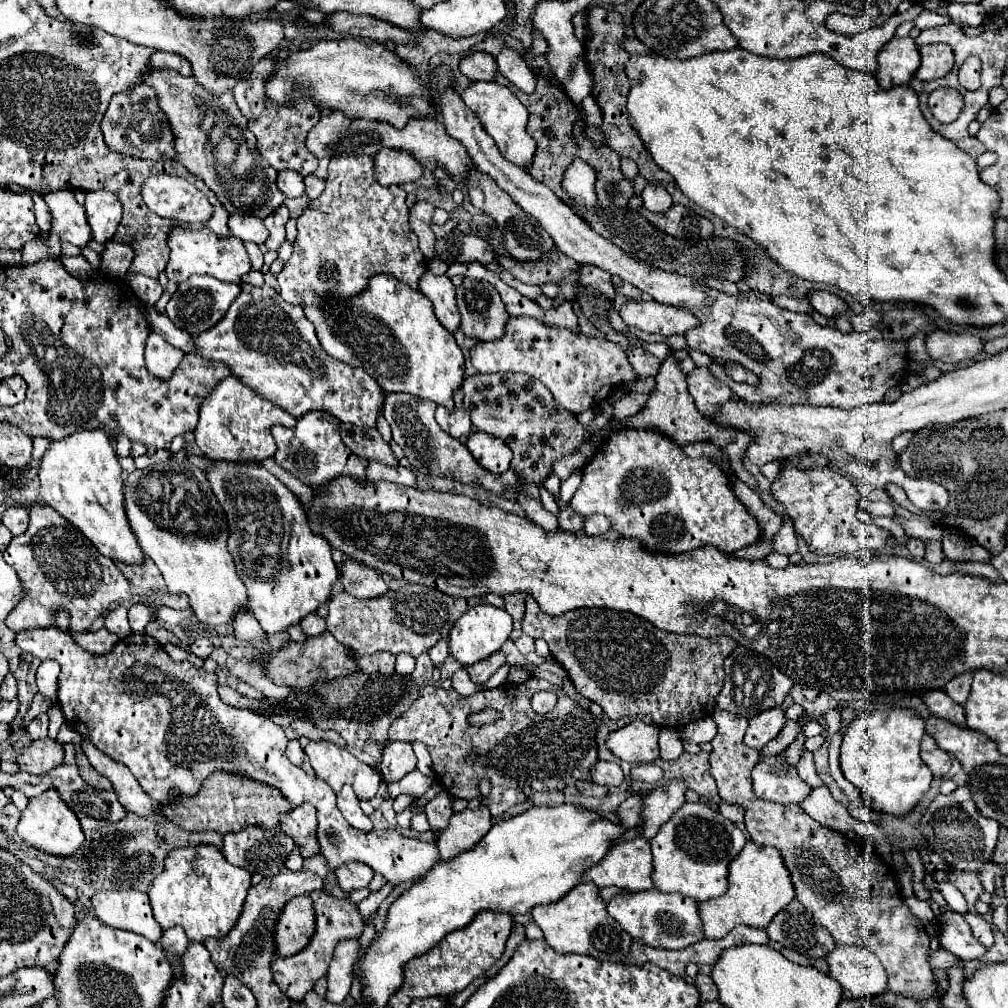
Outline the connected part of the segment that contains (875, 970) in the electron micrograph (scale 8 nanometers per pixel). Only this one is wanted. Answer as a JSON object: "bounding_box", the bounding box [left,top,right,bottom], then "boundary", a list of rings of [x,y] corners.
{"bounding_box":[825,946,887,998],"boundary":[[[837,946],[825,960],[829,964],[829,974],[843,988],[843,998],[863,998],[887,990],[887,974],[879,958],[865,948]]]}

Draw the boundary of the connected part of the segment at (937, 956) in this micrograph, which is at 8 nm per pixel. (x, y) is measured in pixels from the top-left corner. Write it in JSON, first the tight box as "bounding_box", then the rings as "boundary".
{"bounding_box":[929,948,963,974],"boundary":[[[937,948],[937,952],[935,952],[935,950],[929,950],[929,966],[931,966],[933,972],[935,972],[935,970],[943,970],[943,972],[947,974],[947,970],[949,970],[951,966],[963,966],[963,964],[961,964],[961,960],[959,960],[957,956],[953,956],[949,950]]]}

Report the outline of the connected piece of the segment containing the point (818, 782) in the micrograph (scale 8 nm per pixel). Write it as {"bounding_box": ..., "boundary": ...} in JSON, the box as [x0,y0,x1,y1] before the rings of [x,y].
{"bounding_box":[796,748,823,788],"boundary":[[[803,748],[796,768],[799,776],[812,788],[817,788],[823,785],[821,778],[815,770],[813,753],[806,748]]]}

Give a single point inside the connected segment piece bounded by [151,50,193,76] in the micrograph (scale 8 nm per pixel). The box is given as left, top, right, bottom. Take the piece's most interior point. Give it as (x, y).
(159, 59)

